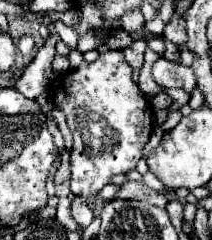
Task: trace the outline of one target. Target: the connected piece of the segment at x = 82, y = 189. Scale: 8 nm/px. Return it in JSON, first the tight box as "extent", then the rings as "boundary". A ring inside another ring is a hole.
{"extent":[51,50,151,198],"boundary":[[[107,50],[99,54],[99,58],[91,64],[83,62],[77,70],[71,74],[59,76],[55,80],[55,86],[51,88],[51,98],[57,100],[61,108],[73,108],[73,112],[67,114],[67,124],[73,134],[73,144],[71,148],[71,192],[83,198],[99,194],[99,190],[109,184],[109,180],[117,174],[127,174],[137,166],[141,160],[141,150],[147,144],[151,136],[151,106],[145,98],[145,94],[139,90],[139,86],[131,78],[131,66],[125,60],[121,50]]]}

